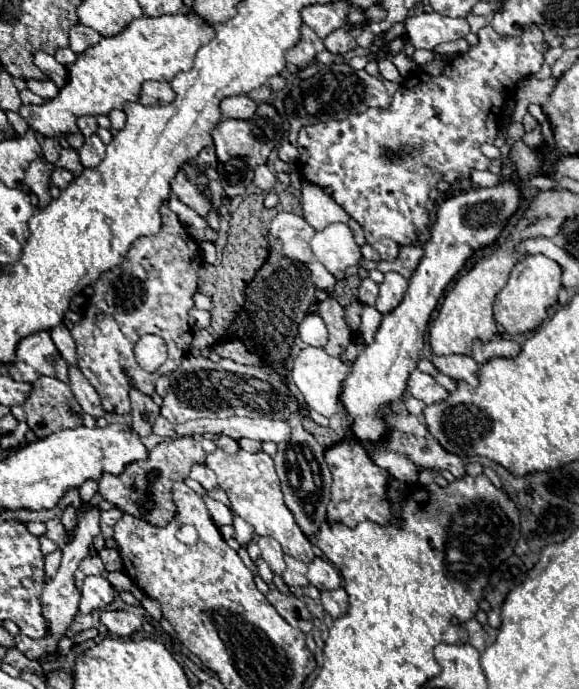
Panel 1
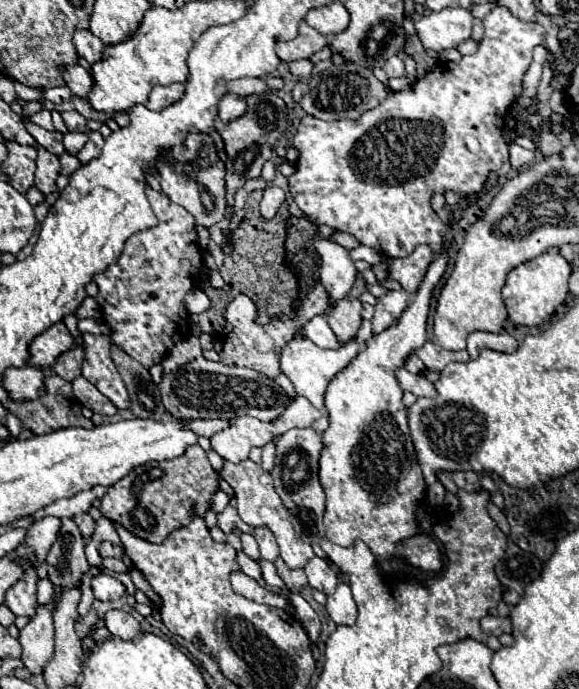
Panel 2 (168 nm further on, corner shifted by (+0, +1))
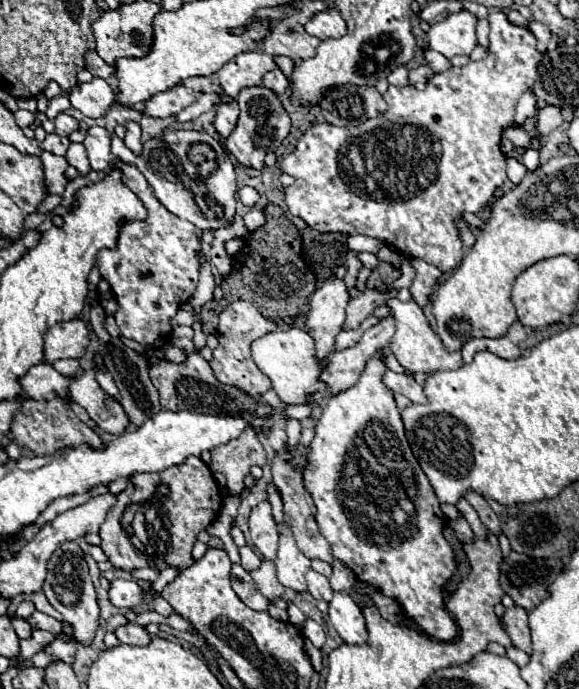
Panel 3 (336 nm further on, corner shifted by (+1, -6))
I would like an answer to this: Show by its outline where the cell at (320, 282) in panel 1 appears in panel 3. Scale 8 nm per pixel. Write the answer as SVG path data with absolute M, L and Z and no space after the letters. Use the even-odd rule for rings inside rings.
M236 300L232 304L228 304L222 314L220 314L220 326L218 326L218 348L214 350L212 354L212 360L208 362L214 376L222 382L222 384L230 384L250 396L256 396L256 394L262 394L270 388L270 380L266 380L266 376L258 370L258 366L254 364L252 356L250 356L250 344L258 338L258 336L264 336L266 332L274 332L274 330L282 330L282 328L288 328L288 326L298 326L302 328L302 324L306 322L306 318L298 318L298 320L292 320L292 322L272 322L268 318L264 318L258 308L254 308L254 304L250 302L244 302L244 300Z

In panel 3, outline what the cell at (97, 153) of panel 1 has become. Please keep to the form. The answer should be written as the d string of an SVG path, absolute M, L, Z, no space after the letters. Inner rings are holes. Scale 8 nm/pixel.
M100 126L90 128L86 132L84 146L88 150L92 170L104 174L110 168L110 160L114 160L112 152L110 152L110 132L106 128L100 128Z

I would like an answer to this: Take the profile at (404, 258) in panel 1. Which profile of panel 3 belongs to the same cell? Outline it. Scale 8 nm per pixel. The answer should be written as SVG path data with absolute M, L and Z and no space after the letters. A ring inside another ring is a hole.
M414 258L412 264L416 268L416 278L414 278L412 286L410 286L410 292L412 292L414 302L424 308L428 304L428 300L430 300L430 294L434 292L436 282L442 278L442 272L436 266L432 266L432 264L428 264L428 262L420 260L420 258Z

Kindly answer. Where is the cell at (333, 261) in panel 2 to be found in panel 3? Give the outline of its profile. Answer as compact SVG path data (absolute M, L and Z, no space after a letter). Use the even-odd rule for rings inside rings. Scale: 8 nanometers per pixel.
M328 278L310 298L310 310L306 312L304 332L308 332L316 342L316 360L326 360L334 352L336 334L342 330L346 320L346 304L350 296L344 280Z

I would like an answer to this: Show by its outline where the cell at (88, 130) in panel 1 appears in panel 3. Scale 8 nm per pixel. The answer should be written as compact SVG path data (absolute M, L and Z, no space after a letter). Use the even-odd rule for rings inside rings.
M64 112L54 118L54 126L56 126L56 134L58 136L68 136L70 132L78 130L78 122L72 116L64 114Z

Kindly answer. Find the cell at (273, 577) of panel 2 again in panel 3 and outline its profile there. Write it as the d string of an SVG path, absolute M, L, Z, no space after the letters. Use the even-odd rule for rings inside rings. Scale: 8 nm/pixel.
M292 602L288 604L288 616L290 616L290 618L288 618L288 622L290 622L290 624L294 624L296 628L302 628L302 626L304 626L304 622L306 622L306 616L304 616L304 614L302 614L302 612L292 604Z

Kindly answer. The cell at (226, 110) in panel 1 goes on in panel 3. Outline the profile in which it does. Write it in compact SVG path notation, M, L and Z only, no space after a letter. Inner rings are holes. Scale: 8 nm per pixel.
M230 100L230 102L222 102L216 108L216 120L214 120L214 128L222 138L228 138L230 132L234 130L238 120L238 102Z

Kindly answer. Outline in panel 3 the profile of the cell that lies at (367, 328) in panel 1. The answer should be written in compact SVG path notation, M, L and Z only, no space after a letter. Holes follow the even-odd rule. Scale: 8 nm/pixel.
M368 316L356 330L342 330L342 332L336 336L336 350L354 346L354 344L362 338L362 334L364 334L370 326L374 326L374 324L378 324L378 322L380 322L380 318L376 318L376 316Z

